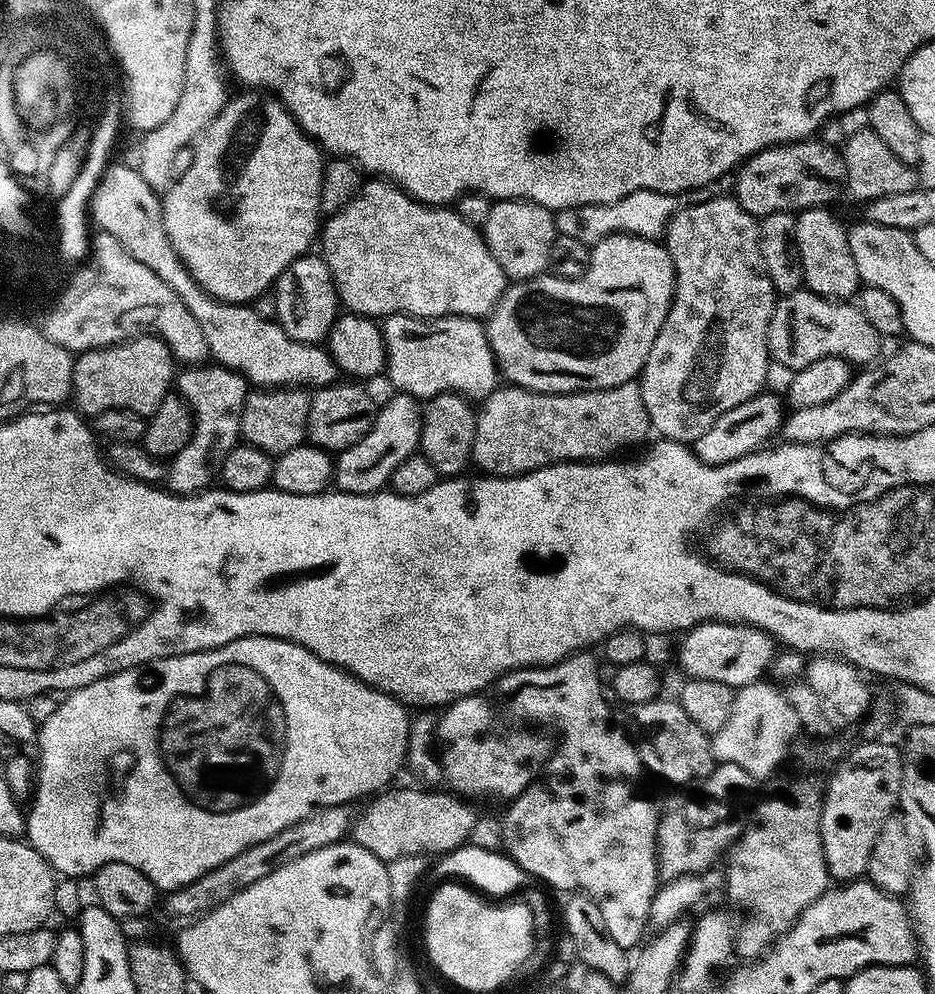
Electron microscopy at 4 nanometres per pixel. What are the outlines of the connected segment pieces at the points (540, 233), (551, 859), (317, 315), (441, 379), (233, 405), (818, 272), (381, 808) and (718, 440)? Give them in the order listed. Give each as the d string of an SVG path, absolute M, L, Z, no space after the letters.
M497 200L490 210L490 218L482 225L482 235L494 262L502 266L509 281L519 282L539 276L547 269L550 246L558 235L553 209L543 208L530 200Z
M592 654L567 656L556 664L538 668L518 668L507 672L494 685L494 691L504 703L503 711L513 721L528 726L549 724L553 733L560 732L560 740L558 736L558 743L542 774L507 805L502 848L529 877L537 876L552 888L565 888L568 894L577 892L589 896L602 913L610 938L614 938L618 946L632 950L645 939L650 902L654 902L658 887L656 831L660 808L644 789L646 769L636 753L635 743L626 735L625 729L623 732L612 725L612 716L600 689L596 660L588 655Z
M305 254L290 262L286 270L276 279L274 295L276 297L276 320L290 338L298 342L319 345L327 341L328 331L338 318L338 297L336 283L330 274L330 266L323 255Z
M389 316L383 321L384 345L388 355L386 377L395 391L417 398L431 398L440 392L459 392L472 402L482 402L498 386L498 369L492 348L488 344L485 325L470 316Z
M184 366L175 373L174 388L192 411L190 442L178 450L166 468L166 488L177 496L194 496L205 491L220 474L226 454L241 439L240 419L250 385L241 372L223 366Z
M827 207L808 208L796 216L798 226L798 254L802 258L804 271L804 288L809 292L824 296L828 300L847 301L857 295L862 281L858 274L858 266L854 266L854 254L850 254L850 238L848 228Z
M420 786L381 791L367 801L364 813L352 822L351 843L370 850L379 860L403 856L445 854L469 843L468 835L476 828L476 812L467 799L451 791L425 790Z
M762 390L754 398L750 398L746 402L740 403L739 406L734 406L734 410L726 410L726 414L722 414L721 416L719 416L719 418L710 426L710 430L706 430L706 434L702 434L700 437L696 439L696 441L694 442L694 451L696 453L696 457L700 461L702 461L703 464L725 464L726 462L732 462L734 460L737 460L738 458L742 458L746 454L750 454L751 452L756 451L757 448L765 447L765 445L767 445L769 441L771 441L768 439L770 439L771 436L775 434L775 432L777 435L777 433L781 431L782 425L784 423L784 417L786 415L786 408L785 405L782 403L782 400L782 405L780 405L779 398L776 397L774 393L768 391L769 390Z

